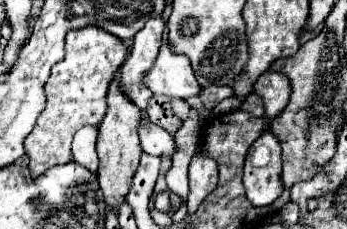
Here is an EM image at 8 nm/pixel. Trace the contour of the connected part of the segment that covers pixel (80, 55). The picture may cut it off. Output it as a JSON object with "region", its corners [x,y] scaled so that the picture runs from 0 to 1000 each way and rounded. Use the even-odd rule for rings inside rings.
{"region":[[[271,114],[202,131],[190,148],[190,245],[156,279],[150,323],[127,376],[133,472],[104,524],[98,568],[81,585],[69,646],[81,681],[81,742],[110,777],[156,716],[207,707],[207,594],[242,550],[282,550],[305,498],[305,402],[329,314],[363,262],[369,218],[346,166],[282,131]]]}

